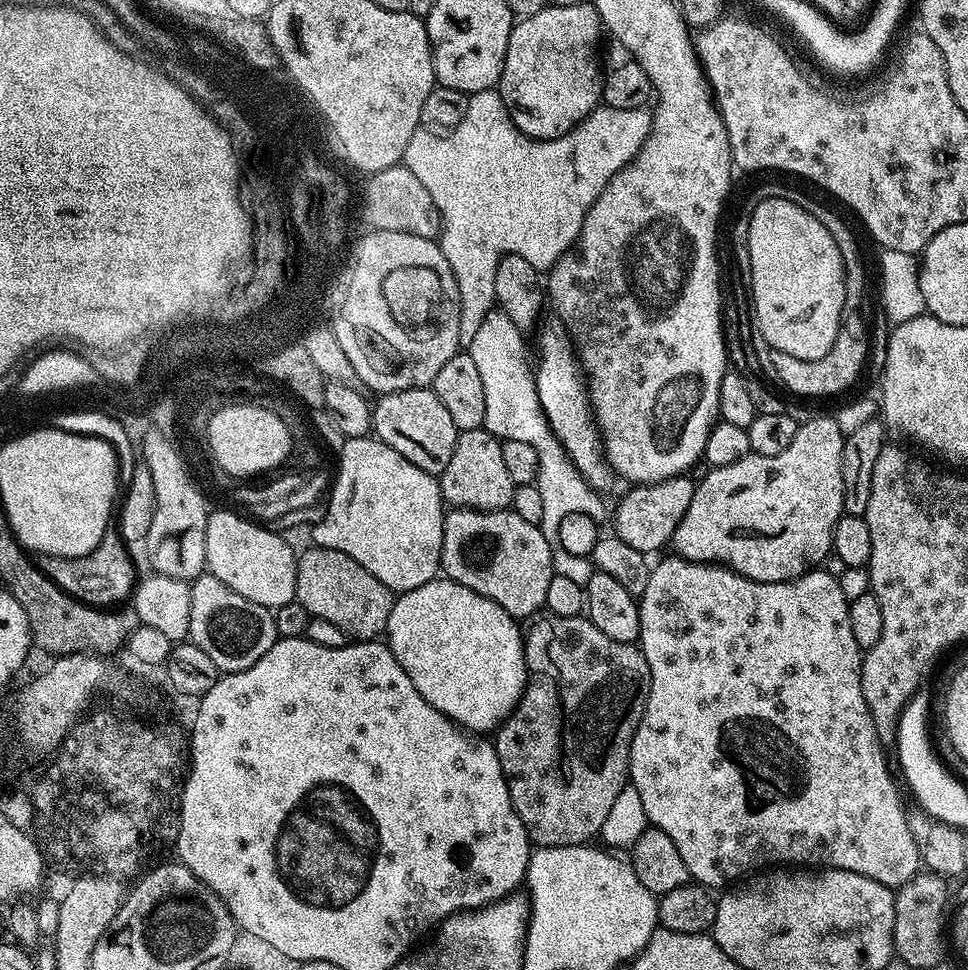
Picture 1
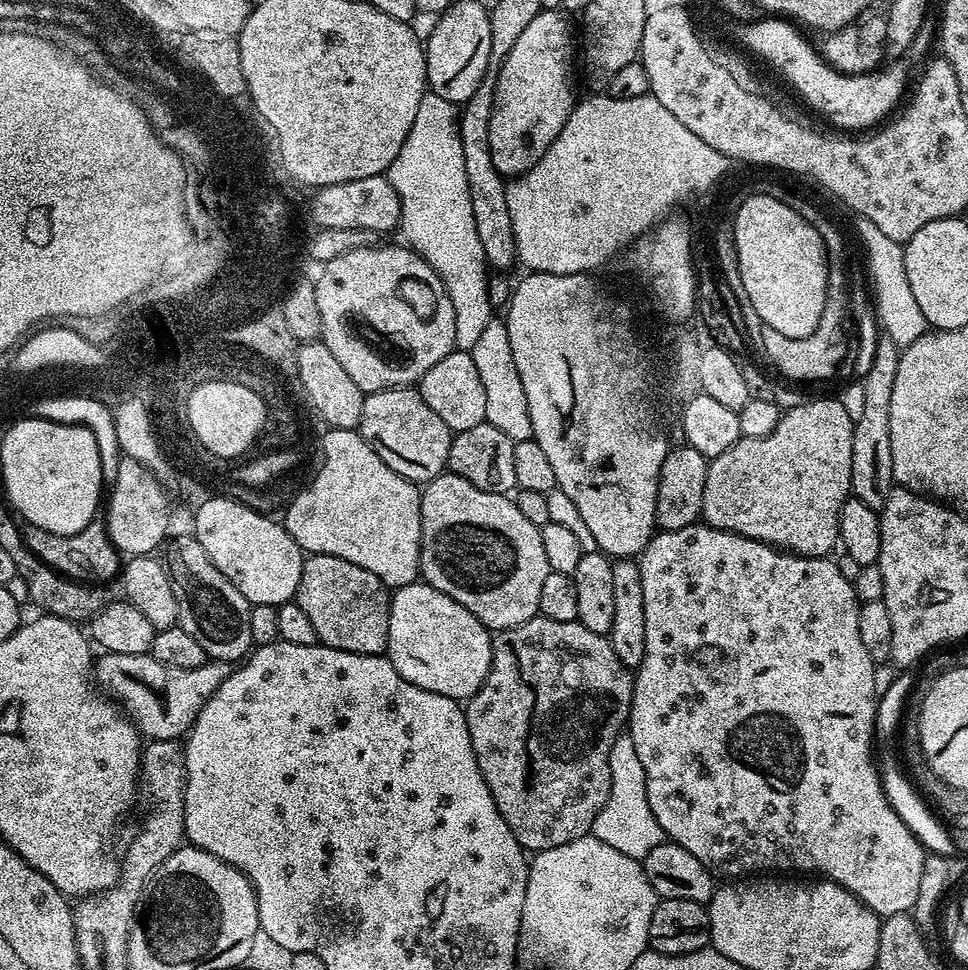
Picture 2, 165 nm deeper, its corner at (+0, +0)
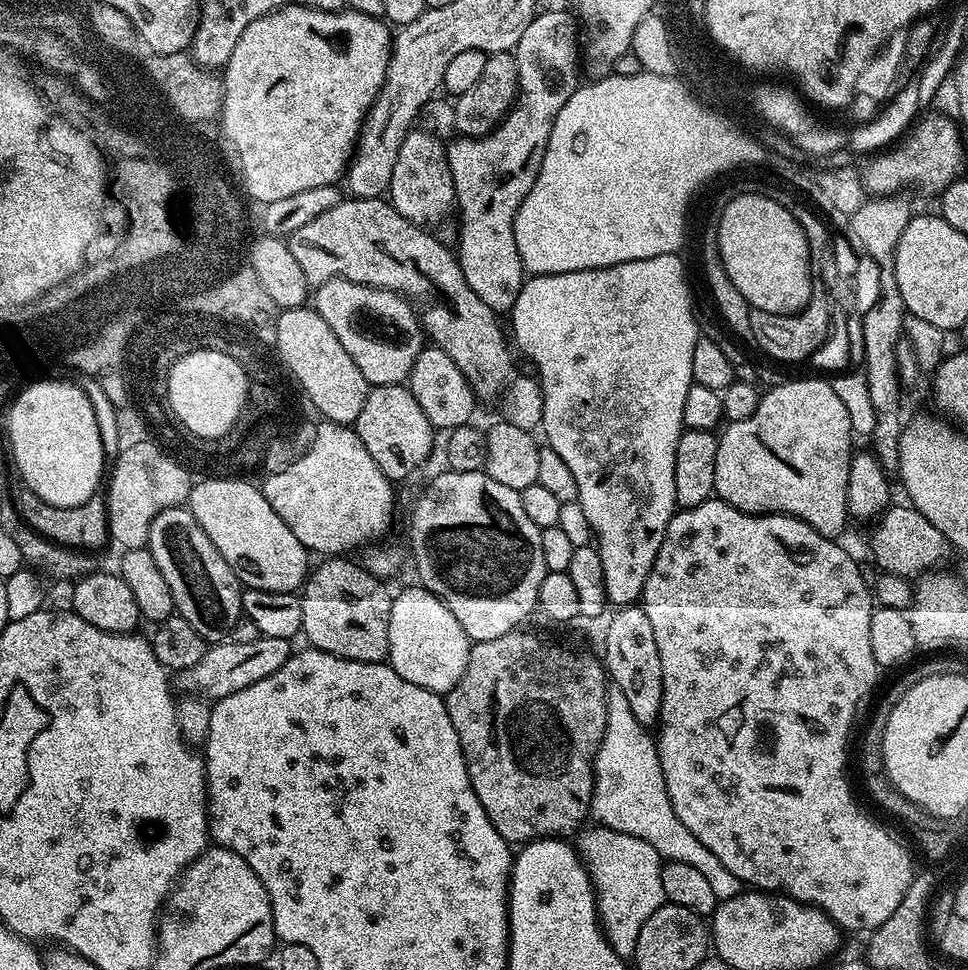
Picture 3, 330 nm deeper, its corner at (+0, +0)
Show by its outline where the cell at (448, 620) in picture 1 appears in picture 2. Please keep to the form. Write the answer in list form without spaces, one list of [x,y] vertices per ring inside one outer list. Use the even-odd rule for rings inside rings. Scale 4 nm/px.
[[[423,582],[395,589],[390,599],[388,651],[394,670],[414,686],[467,702],[484,685],[492,665],[493,633],[454,598]]]

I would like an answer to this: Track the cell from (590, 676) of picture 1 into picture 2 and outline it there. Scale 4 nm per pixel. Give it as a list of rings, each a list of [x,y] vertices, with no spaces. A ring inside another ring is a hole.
[[[538,614],[533,620],[522,622],[522,626],[495,633],[492,642],[492,665],[488,676],[484,679],[484,685],[466,702],[464,717],[470,730],[470,742],[474,746],[478,770],[494,798],[494,806],[498,806],[498,814],[502,814],[506,826],[510,826],[514,838],[518,838],[525,853],[554,850],[554,846],[566,846],[566,842],[574,842],[574,838],[582,838],[591,833],[594,818],[598,818],[602,806],[606,806],[606,798],[610,798],[610,752],[614,750],[614,742],[625,731],[632,709],[633,683],[633,673],[614,652],[611,639],[602,634],[594,634],[594,630],[586,630],[586,626],[582,626],[579,620],[554,622],[554,618]]]

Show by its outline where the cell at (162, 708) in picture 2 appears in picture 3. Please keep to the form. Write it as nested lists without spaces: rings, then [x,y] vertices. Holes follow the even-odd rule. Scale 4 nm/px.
[[[260,635],[254,642],[234,642],[229,638],[209,646],[198,666],[175,673],[174,684],[181,693],[195,694],[215,702],[230,694],[238,694],[238,690],[246,690],[246,686],[254,686],[254,682],[262,682],[262,678],[270,678],[274,670],[282,670],[282,666],[286,666],[293,651],[293,641],[286,638]]]

